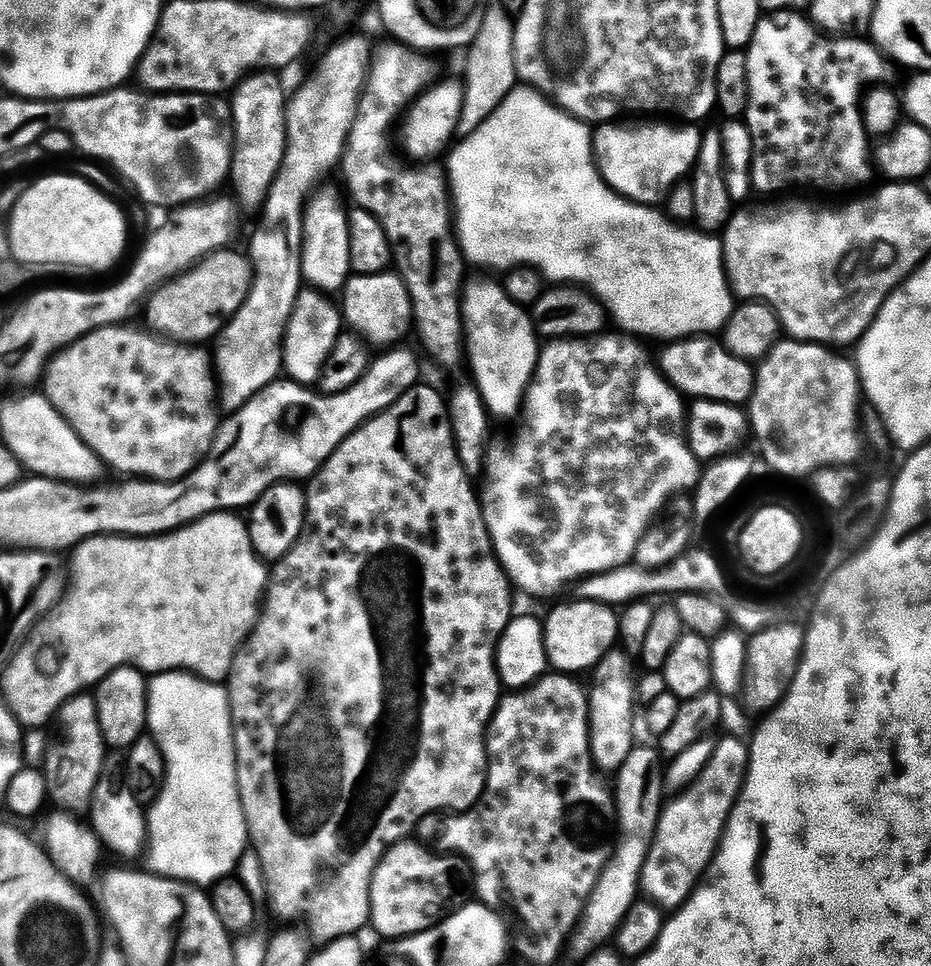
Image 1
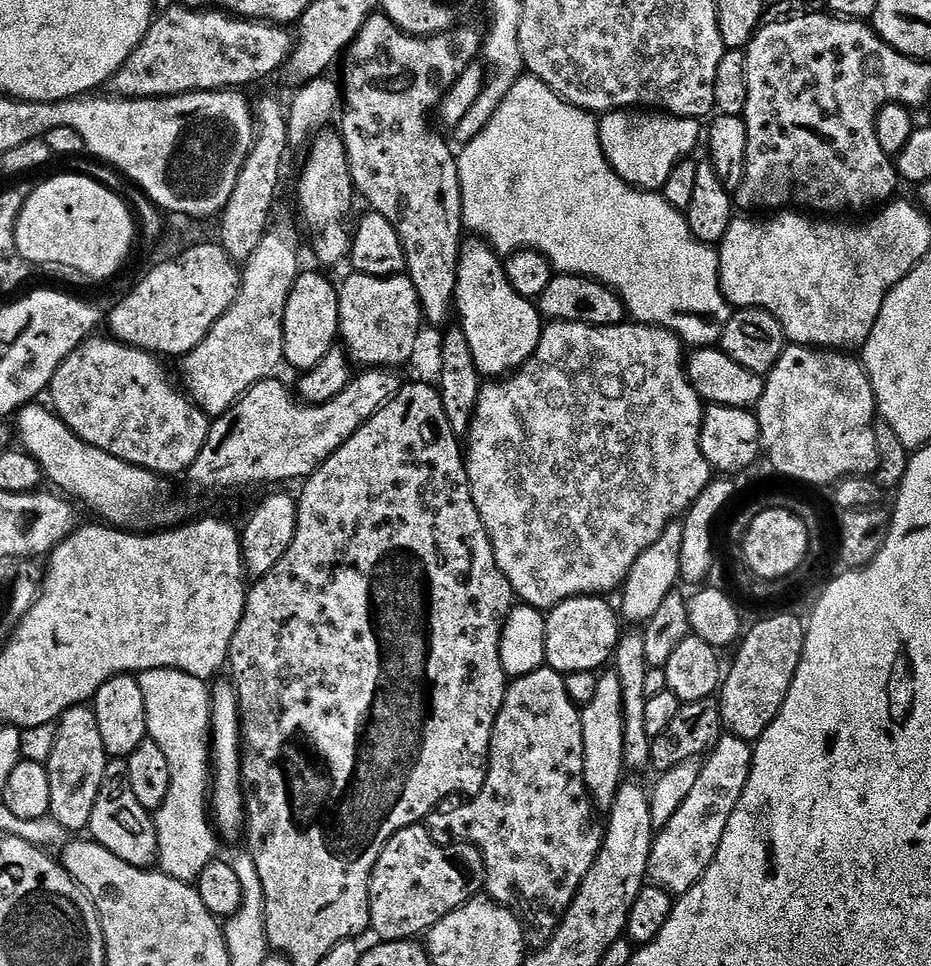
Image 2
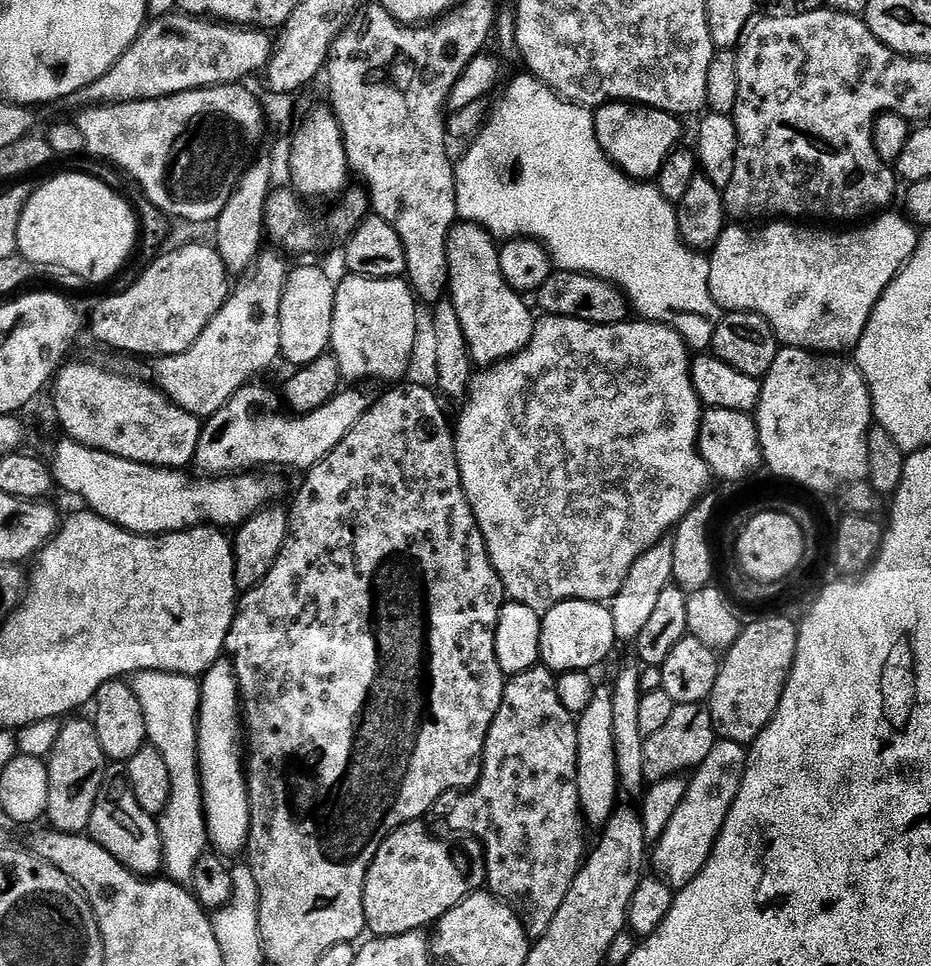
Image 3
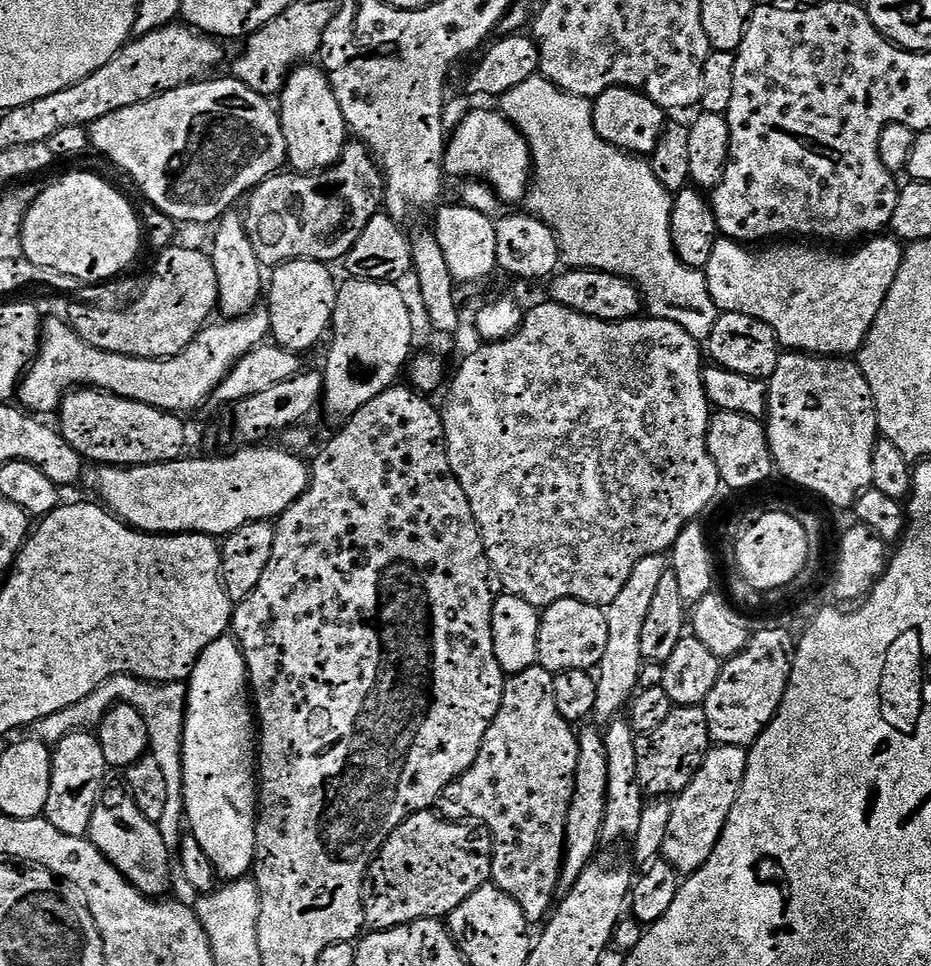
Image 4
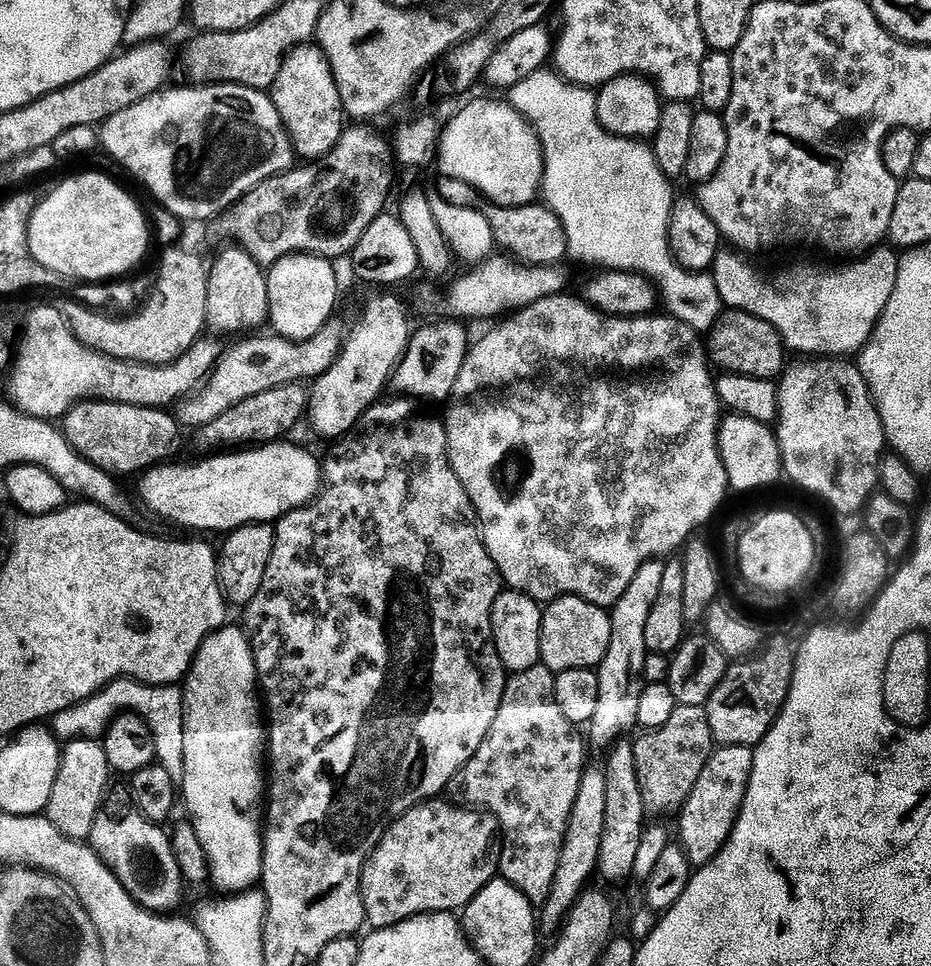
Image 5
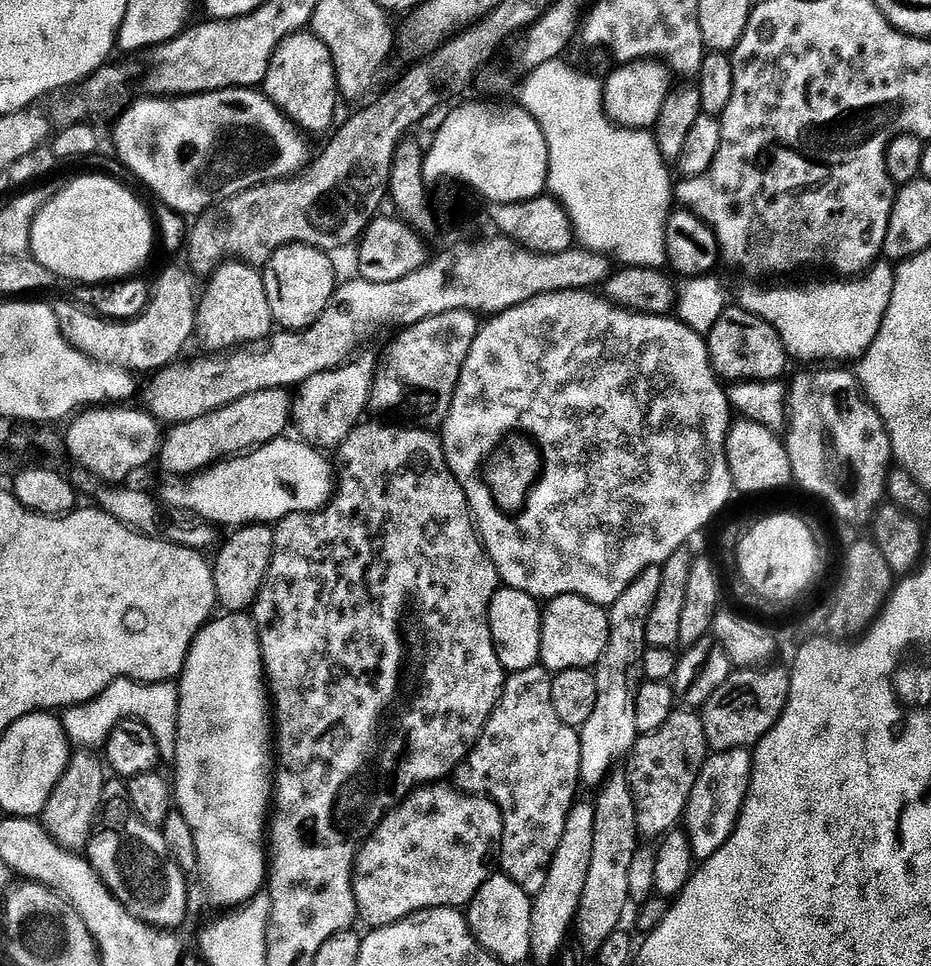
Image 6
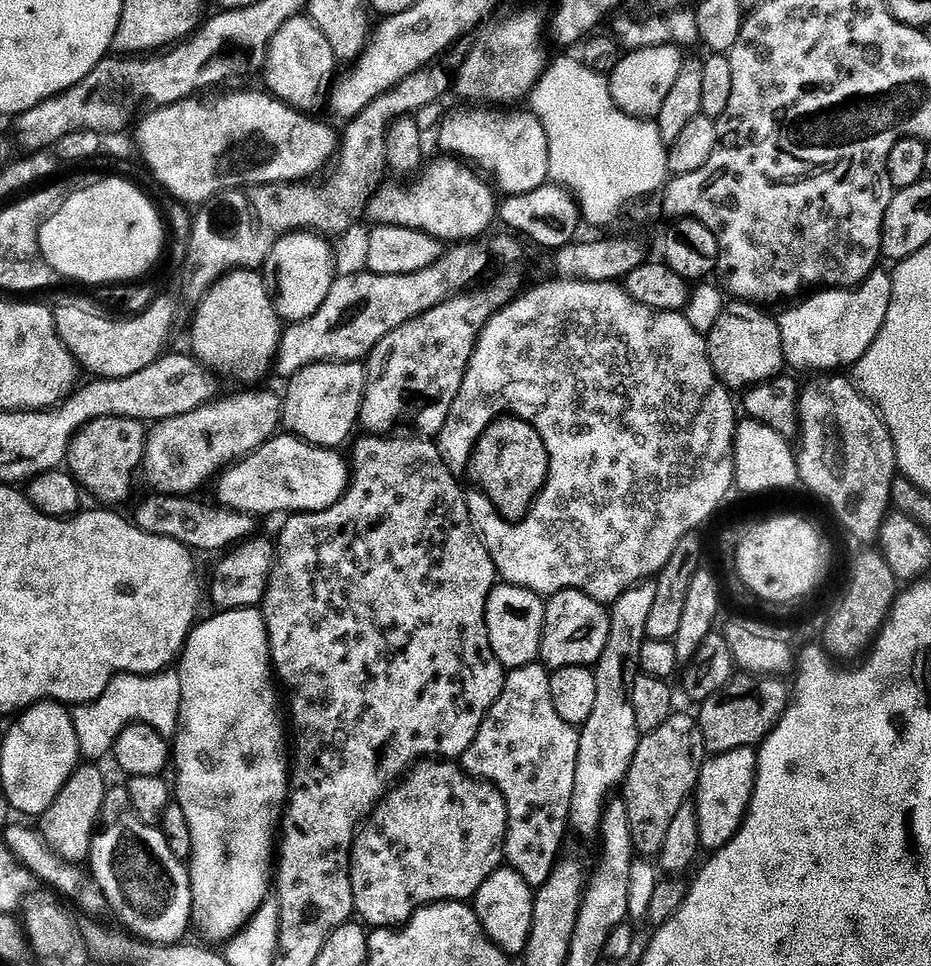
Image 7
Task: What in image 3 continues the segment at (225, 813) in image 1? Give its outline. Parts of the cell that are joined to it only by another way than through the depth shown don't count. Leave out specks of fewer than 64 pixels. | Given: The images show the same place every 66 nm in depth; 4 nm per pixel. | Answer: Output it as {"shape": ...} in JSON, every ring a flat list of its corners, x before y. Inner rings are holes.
{"shape":[[137,672,131,677,130,687,138,702,142,702,142,714,146,718,151,747,159,750,162,758,166,758,166,766,170,770,170,802,158,820,160,838,164,841,162,868,167,879,187,885,194,874,195,864,205,855,210,844,200,794,200,763,196,757,200,680,177,672]]}

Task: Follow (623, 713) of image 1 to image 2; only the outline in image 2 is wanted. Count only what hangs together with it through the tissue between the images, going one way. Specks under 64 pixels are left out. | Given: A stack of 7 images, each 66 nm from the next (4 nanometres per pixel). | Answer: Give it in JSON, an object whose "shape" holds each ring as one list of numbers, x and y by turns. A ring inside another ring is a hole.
{"shape":[[604,670,596,677,594,698,583,705,582,718,582,758,584,759,584,785,593,805,597,809,611,809,621,784,626,780,624,766,624,715,622,714,622,682,615,670]]}

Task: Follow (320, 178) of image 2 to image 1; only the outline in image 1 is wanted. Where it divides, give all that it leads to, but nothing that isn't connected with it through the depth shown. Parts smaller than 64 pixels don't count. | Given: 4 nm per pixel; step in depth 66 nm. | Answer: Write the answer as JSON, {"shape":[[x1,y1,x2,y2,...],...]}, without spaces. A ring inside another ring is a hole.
{"shape":[[320,186,313,191,304,205,304,249,302,250,303,279,308,280,313,289,325,294,339,293,348,282,352,272,350,262,349,209,344,208,345,197,341,189],[340,192,341,196,340,197],[344,199,344,200,343,200]]}

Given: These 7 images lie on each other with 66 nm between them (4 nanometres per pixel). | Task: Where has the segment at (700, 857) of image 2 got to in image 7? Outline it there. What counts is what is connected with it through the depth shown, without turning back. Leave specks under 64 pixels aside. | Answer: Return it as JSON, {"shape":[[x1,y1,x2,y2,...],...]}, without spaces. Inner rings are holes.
{"shape":[[739,748,733,752,713,755,712,760,703,761,698,772,698,783,694,793,696,817,700,827,701,849,725,848,736,837,744,823,748,806,752,802,752,791,756,789,757,753,750,748]]}

